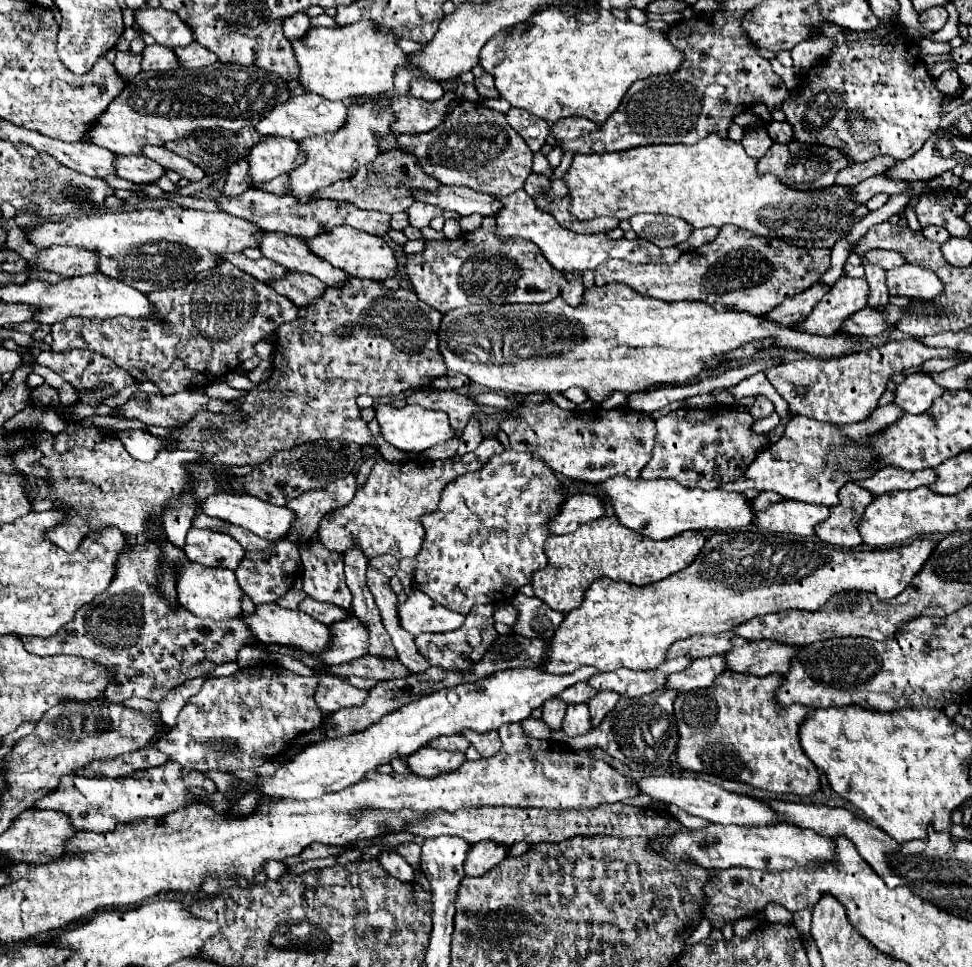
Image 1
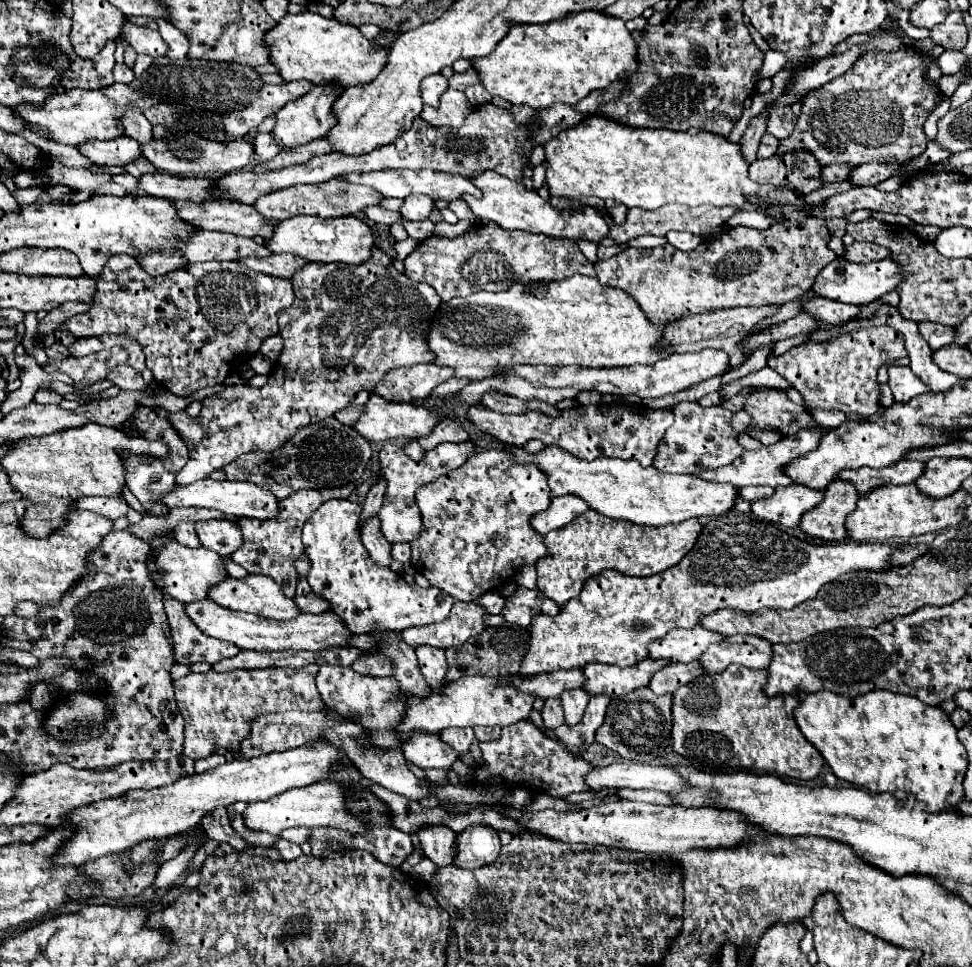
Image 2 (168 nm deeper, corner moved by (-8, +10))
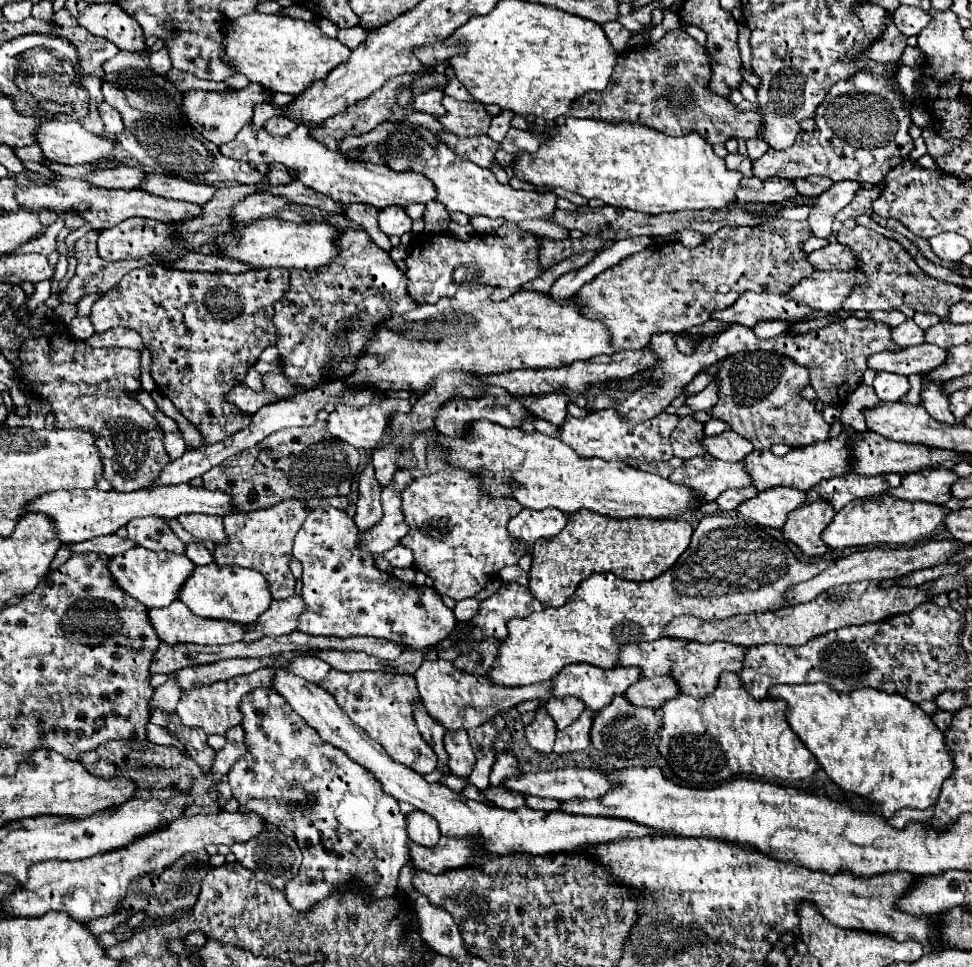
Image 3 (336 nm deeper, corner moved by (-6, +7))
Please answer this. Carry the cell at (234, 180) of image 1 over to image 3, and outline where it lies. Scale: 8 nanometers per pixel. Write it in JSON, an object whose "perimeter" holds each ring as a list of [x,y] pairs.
{"perimeter":[[[271,117],[265,123],[265,131],[271,135],[277,135],[277,137],[287,137],[289,131],[293,131],[295,127],[297,127],[295,123],[289,123],[289,119],[281,119],[281,117]]]}

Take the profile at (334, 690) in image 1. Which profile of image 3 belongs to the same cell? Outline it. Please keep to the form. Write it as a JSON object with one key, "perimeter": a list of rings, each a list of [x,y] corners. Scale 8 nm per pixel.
{"perimeter":[[[331,669],[325,679],[319,681],[325,691],[329,691],[339,707],[349,715],[349,719],[359,725],[373,741],[383,745],[383,749],[393,757],[393,761],[411,767],[413,771],[427,775],[437,769],[437,755],[417,731],[413,723],[411,703],[419,697],[413,675],[393,675],[393,673],[371,673],[371,671],[357,671],[357,673],[343,673]]]}

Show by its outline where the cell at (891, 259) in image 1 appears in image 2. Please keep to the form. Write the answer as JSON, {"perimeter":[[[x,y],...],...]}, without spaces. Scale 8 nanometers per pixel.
{"perimeter":[[[853,242],[851,246],[845,246],[845,252],[841,258],[849,262],[873,262],[887,256],[889,256],[889,250],[883,246],[877,246],[871,242]]]}

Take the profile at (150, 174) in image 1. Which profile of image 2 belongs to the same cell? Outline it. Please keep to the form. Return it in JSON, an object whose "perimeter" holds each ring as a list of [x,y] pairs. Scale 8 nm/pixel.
{"perimeter":[[[119,136],[115,140],[87,140],[77,144],[77,150],[99,166],[123,166],[141,156],[139,142],[129,136]]]}

